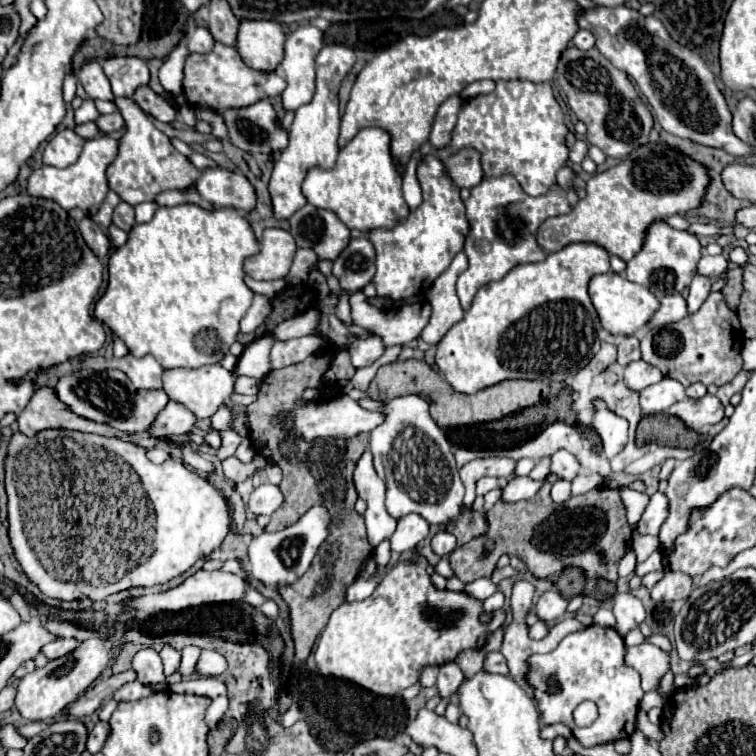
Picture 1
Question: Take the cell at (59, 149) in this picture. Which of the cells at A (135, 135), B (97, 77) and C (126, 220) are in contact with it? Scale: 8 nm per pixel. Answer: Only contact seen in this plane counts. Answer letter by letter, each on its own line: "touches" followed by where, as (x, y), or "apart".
A: apart
B: apart
C: apart

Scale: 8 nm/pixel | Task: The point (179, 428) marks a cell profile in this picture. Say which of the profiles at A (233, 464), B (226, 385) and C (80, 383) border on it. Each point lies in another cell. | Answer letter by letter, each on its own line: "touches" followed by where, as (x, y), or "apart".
A: apart
B: touches (186, 407)
C: touches (158, 415)

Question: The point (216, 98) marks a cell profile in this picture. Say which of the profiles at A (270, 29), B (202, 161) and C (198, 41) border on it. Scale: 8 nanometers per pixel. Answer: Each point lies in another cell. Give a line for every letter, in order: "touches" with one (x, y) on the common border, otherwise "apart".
A: touches (252, 67)
B: apart
C: touches (204, 53)

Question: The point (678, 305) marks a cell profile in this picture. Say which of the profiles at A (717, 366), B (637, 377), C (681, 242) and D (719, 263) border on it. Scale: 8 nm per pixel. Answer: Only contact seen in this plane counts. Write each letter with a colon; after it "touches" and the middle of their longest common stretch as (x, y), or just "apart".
A: touches (668, 323)
B: apart
C: touches (669, 293)
D: apart

